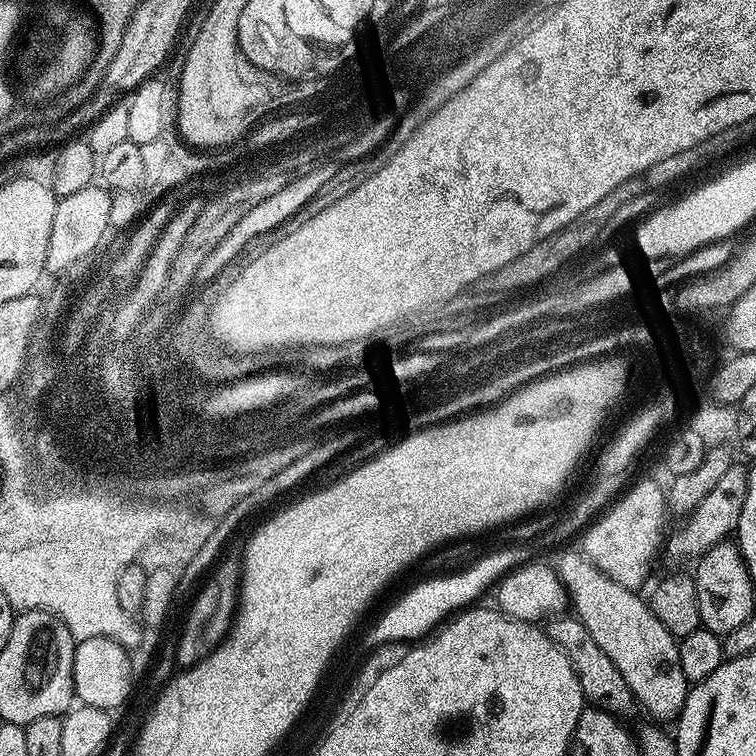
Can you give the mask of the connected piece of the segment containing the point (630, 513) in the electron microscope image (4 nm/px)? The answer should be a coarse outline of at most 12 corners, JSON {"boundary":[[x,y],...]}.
{"boundary":[[634,484],[588,524],[582,551],[640,590],[666,540],[666,492]]}

